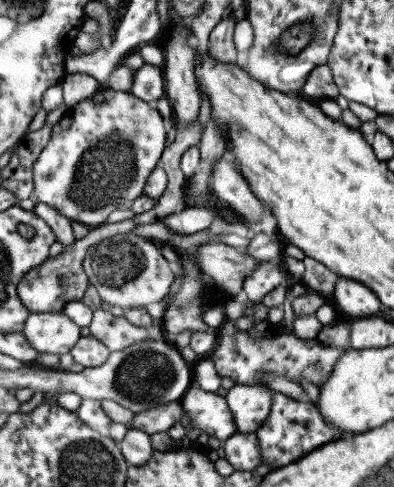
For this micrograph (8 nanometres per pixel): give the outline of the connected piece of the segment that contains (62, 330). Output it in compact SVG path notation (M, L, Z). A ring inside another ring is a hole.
M29 313L22 335L37 352L65 354L79 339L79 327L61 313Z

